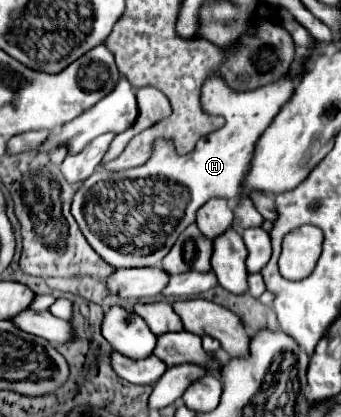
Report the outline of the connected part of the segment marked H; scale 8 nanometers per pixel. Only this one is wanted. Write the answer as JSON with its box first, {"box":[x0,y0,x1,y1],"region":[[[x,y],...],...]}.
{"box":[72,74,298,268],"region":[[[286,74],[280,80],[274,80],[256,90],[236,92],[236,90],[228,90],[228,86],[220,82],[220,78],[208,78],[202,90],[202,106],[208,112],[222,114],[226,118],[226,124],[220,130],[200,138],[196,148],[186,156],[174,154],[172,144],[168,142],[156,142],[154,154],[144,166],[124,170],[124,172],[108,172],[100,168],[88,180],[84,180],[78,192],[74,194],[72,216],[76,218],[88,244],[114,268],[132,268],[132,266],[138,268],[138,266],[160,264],[162,258],[168,254],[168,250],[174,246],[178,234],[182,234],[184,228],[194,222],[196,210],[204,202],[208,202],[208,198],[220,196],[220,198],[228,198],[230,204],[234,204],[234,200],[238,198],[244,186],[244,178],[250,172],[250,162],[254,158],[254,148],[258,138],[270,126],[270,122],[282,110],[282,106],[292,98],[296,80],[298,78],[292,80],[292,74]]]}

